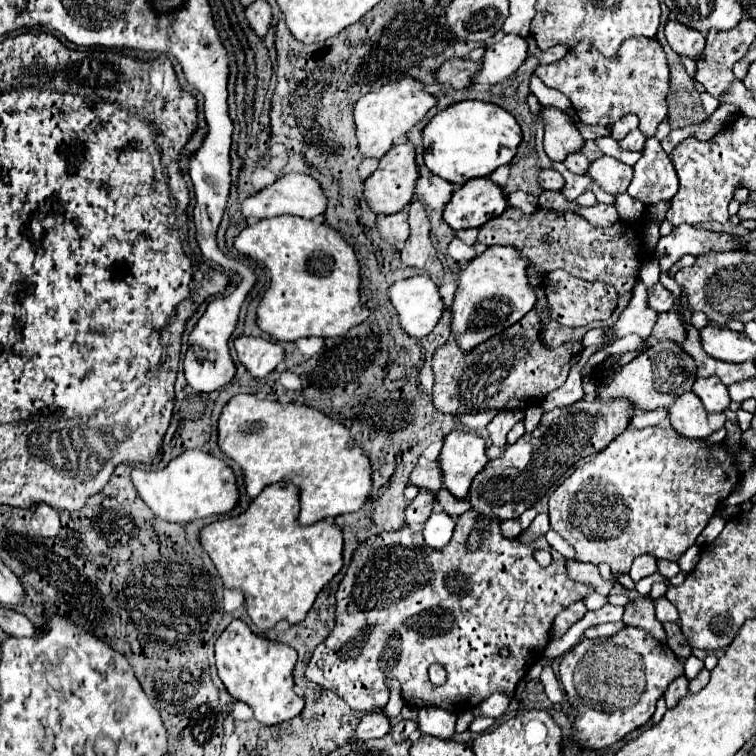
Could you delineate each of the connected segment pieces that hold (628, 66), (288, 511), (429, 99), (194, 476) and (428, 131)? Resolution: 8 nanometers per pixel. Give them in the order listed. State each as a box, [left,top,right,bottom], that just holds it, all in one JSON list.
[[535,38,669,136],[201,482,343,630],[353,76,437,158],[133,450,239,524],[423,100,523,186]]

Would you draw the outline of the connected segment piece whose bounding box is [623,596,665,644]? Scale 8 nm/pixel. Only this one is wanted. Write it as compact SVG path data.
M641 596L627 604L623 612L623 622L627 626L637 626L641 630L651 632L661 644L665 644L665 630L655 616L655 606L649 596Z

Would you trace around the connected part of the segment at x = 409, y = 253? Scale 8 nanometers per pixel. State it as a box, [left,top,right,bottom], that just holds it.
[401,200,443,280]

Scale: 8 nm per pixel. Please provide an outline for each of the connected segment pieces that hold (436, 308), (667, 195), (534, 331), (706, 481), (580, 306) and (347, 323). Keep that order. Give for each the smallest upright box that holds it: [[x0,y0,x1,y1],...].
[[389,274,445,338],[627,138,679,204],[433,310,581,414],[549,426,739,574],[547,270,617,326],[235,216,369,342]]

